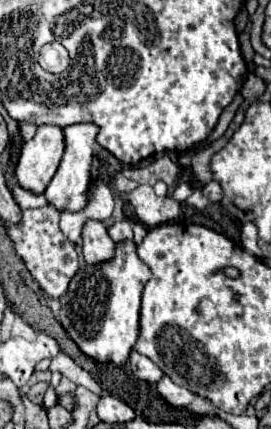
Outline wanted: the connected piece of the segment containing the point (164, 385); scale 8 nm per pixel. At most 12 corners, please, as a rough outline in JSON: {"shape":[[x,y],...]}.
{"shape":[[167,375],[157,383],[159,395],[171,407],[187,407],[193,393]]}

